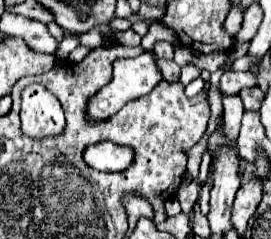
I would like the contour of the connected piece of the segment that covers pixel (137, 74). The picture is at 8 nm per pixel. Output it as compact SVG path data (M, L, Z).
M152 54L116 60L112 82L88 102L90 120L98 122L116 114L126 102L148 94L160 80L162 76Z

